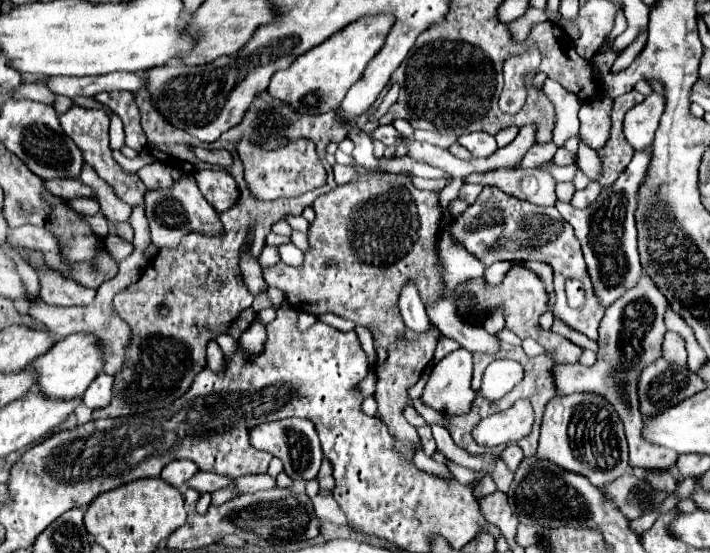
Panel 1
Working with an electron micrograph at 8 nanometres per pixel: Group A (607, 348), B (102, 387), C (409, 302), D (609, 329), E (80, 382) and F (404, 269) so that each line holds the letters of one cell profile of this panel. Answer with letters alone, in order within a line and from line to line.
A D
B
C
E
F

